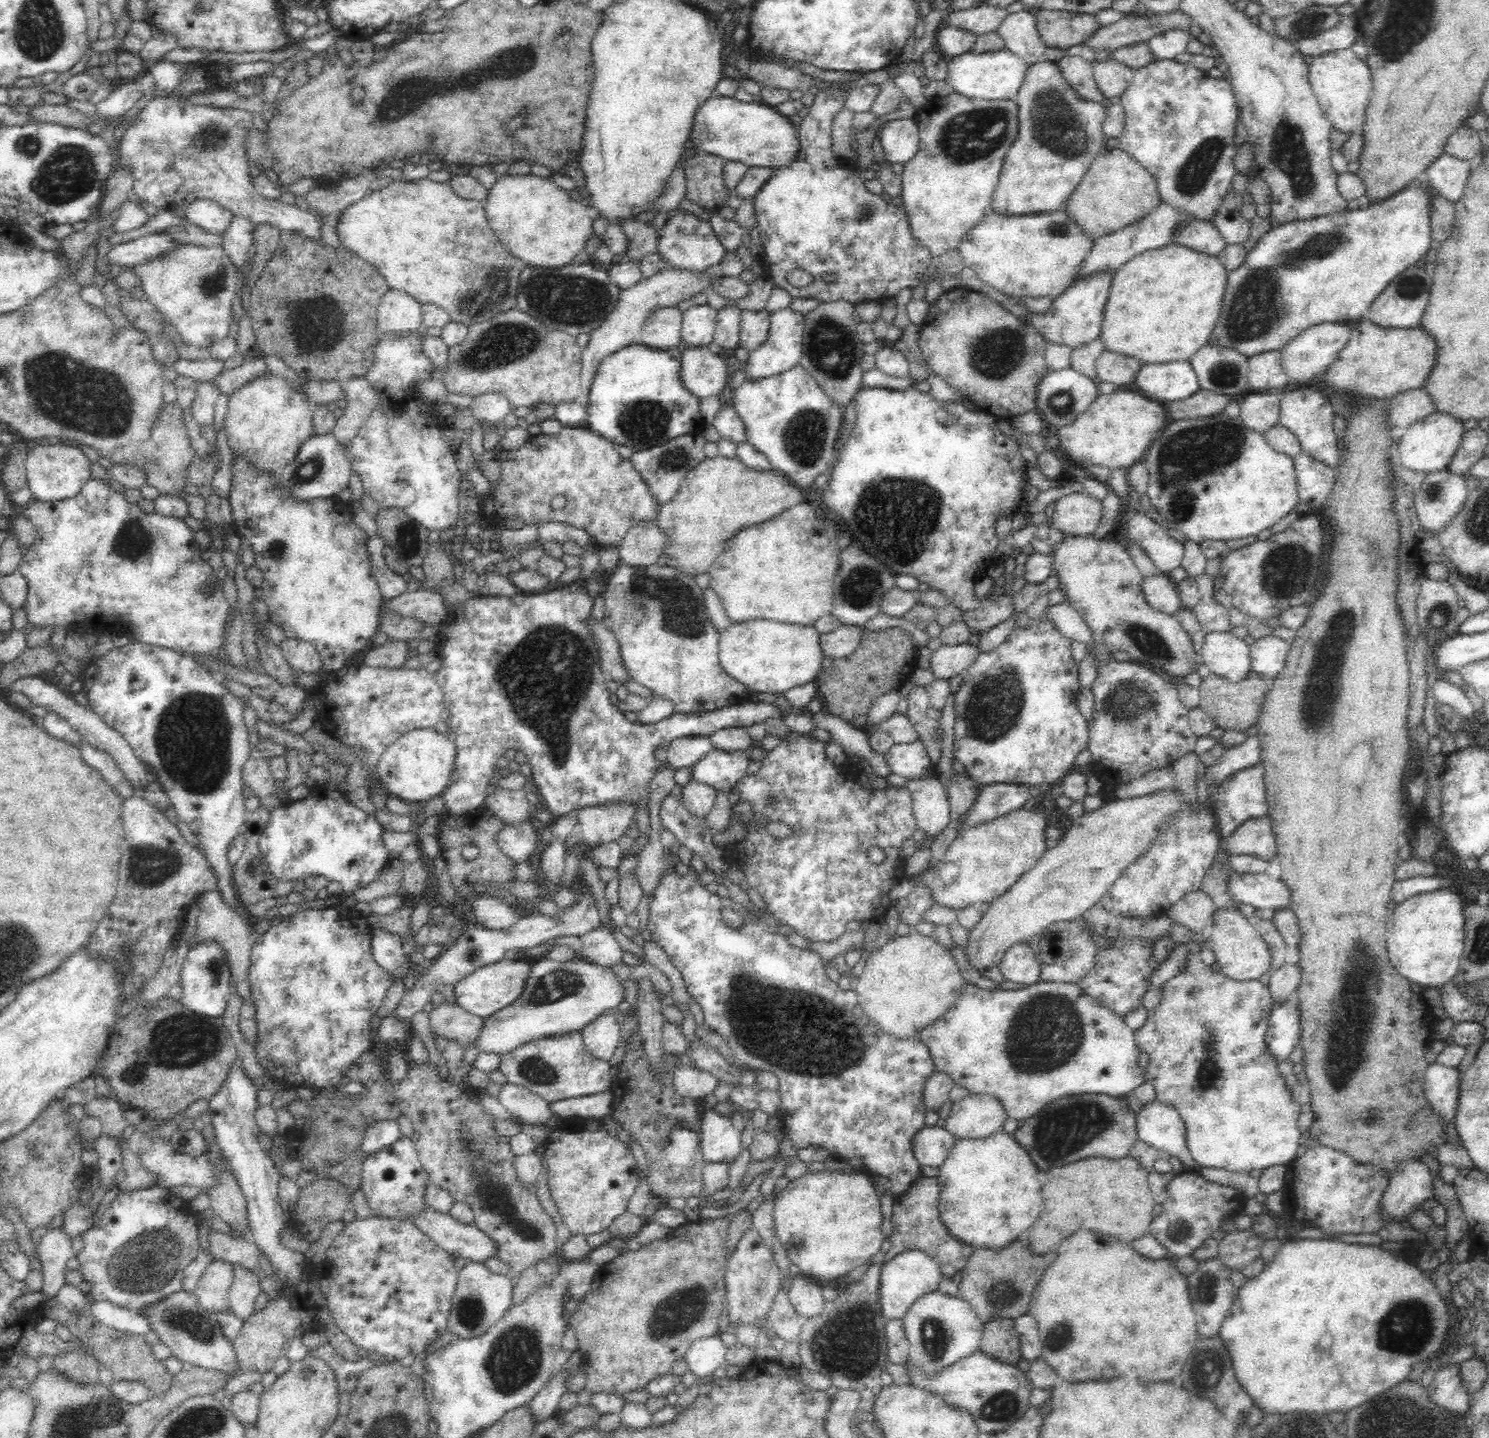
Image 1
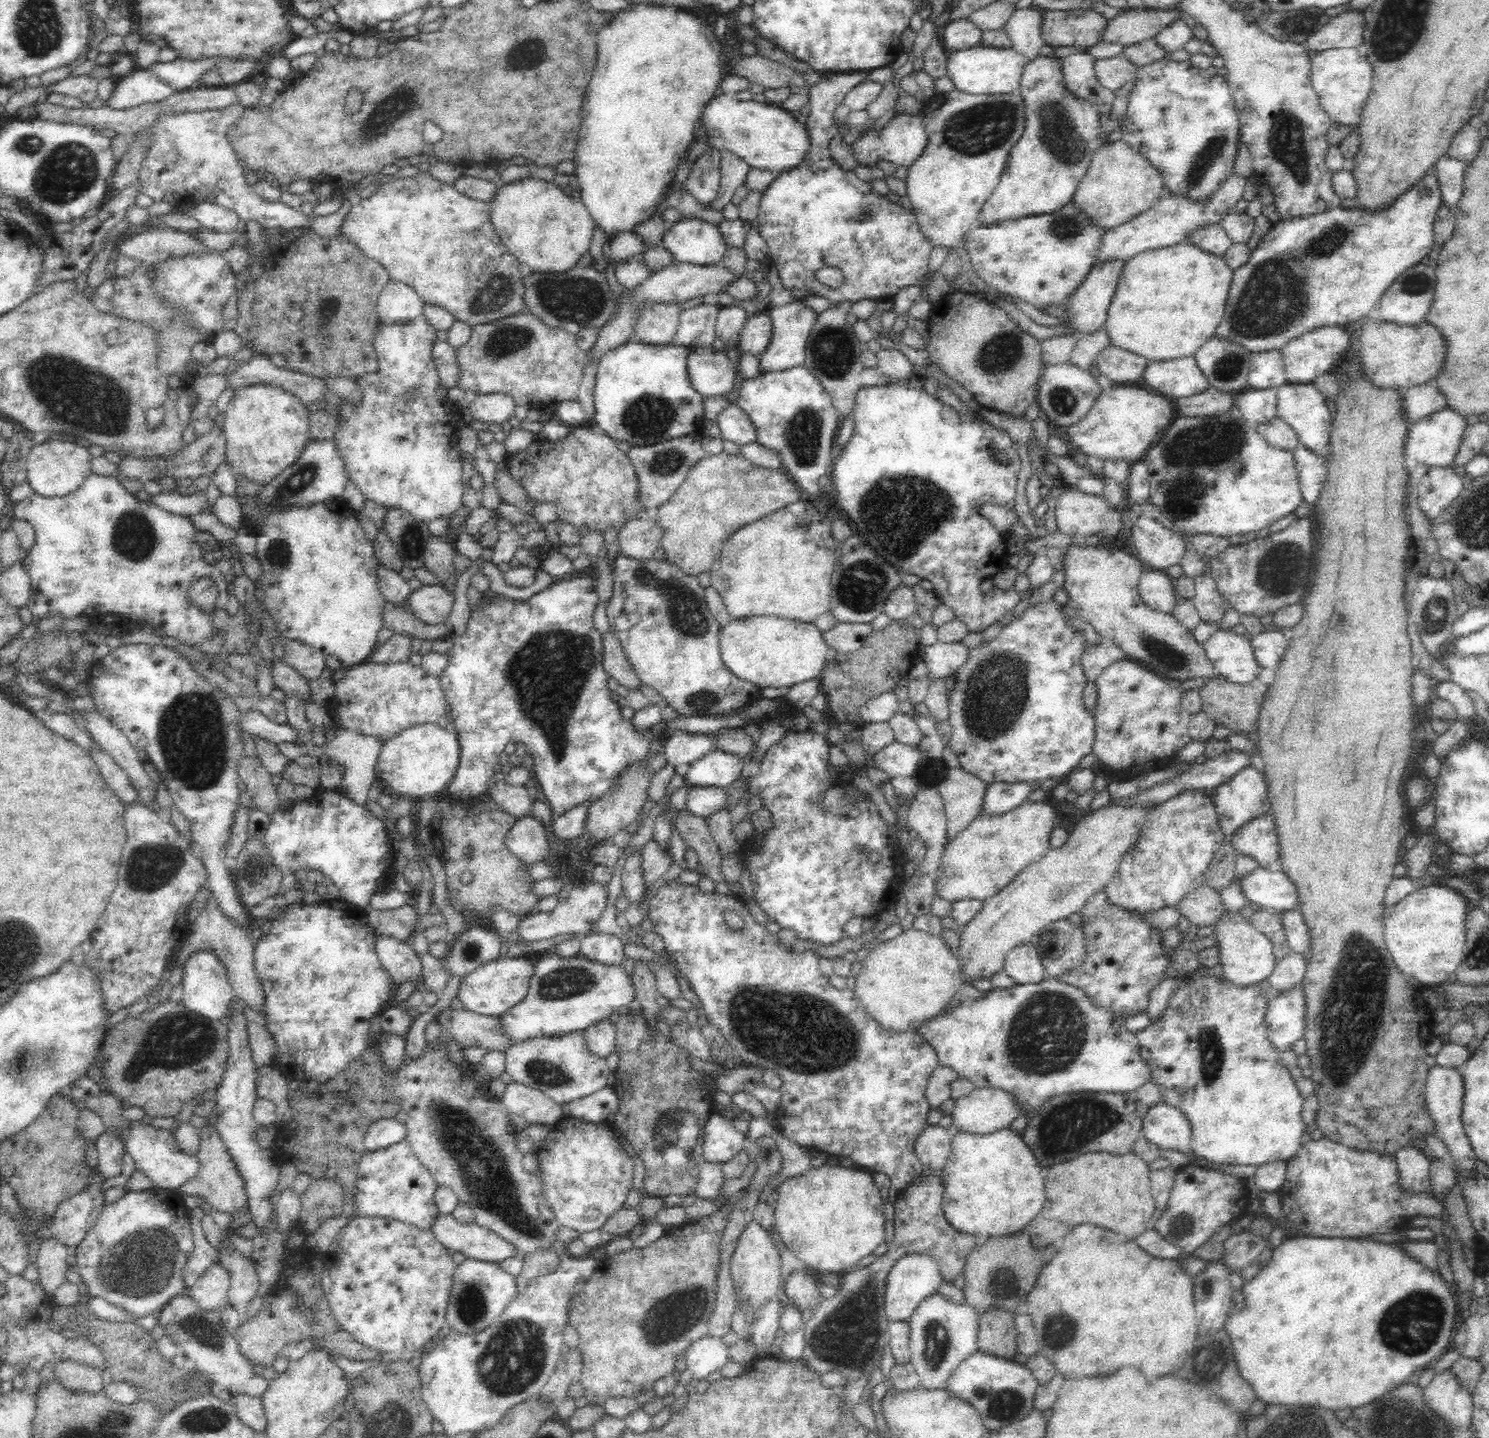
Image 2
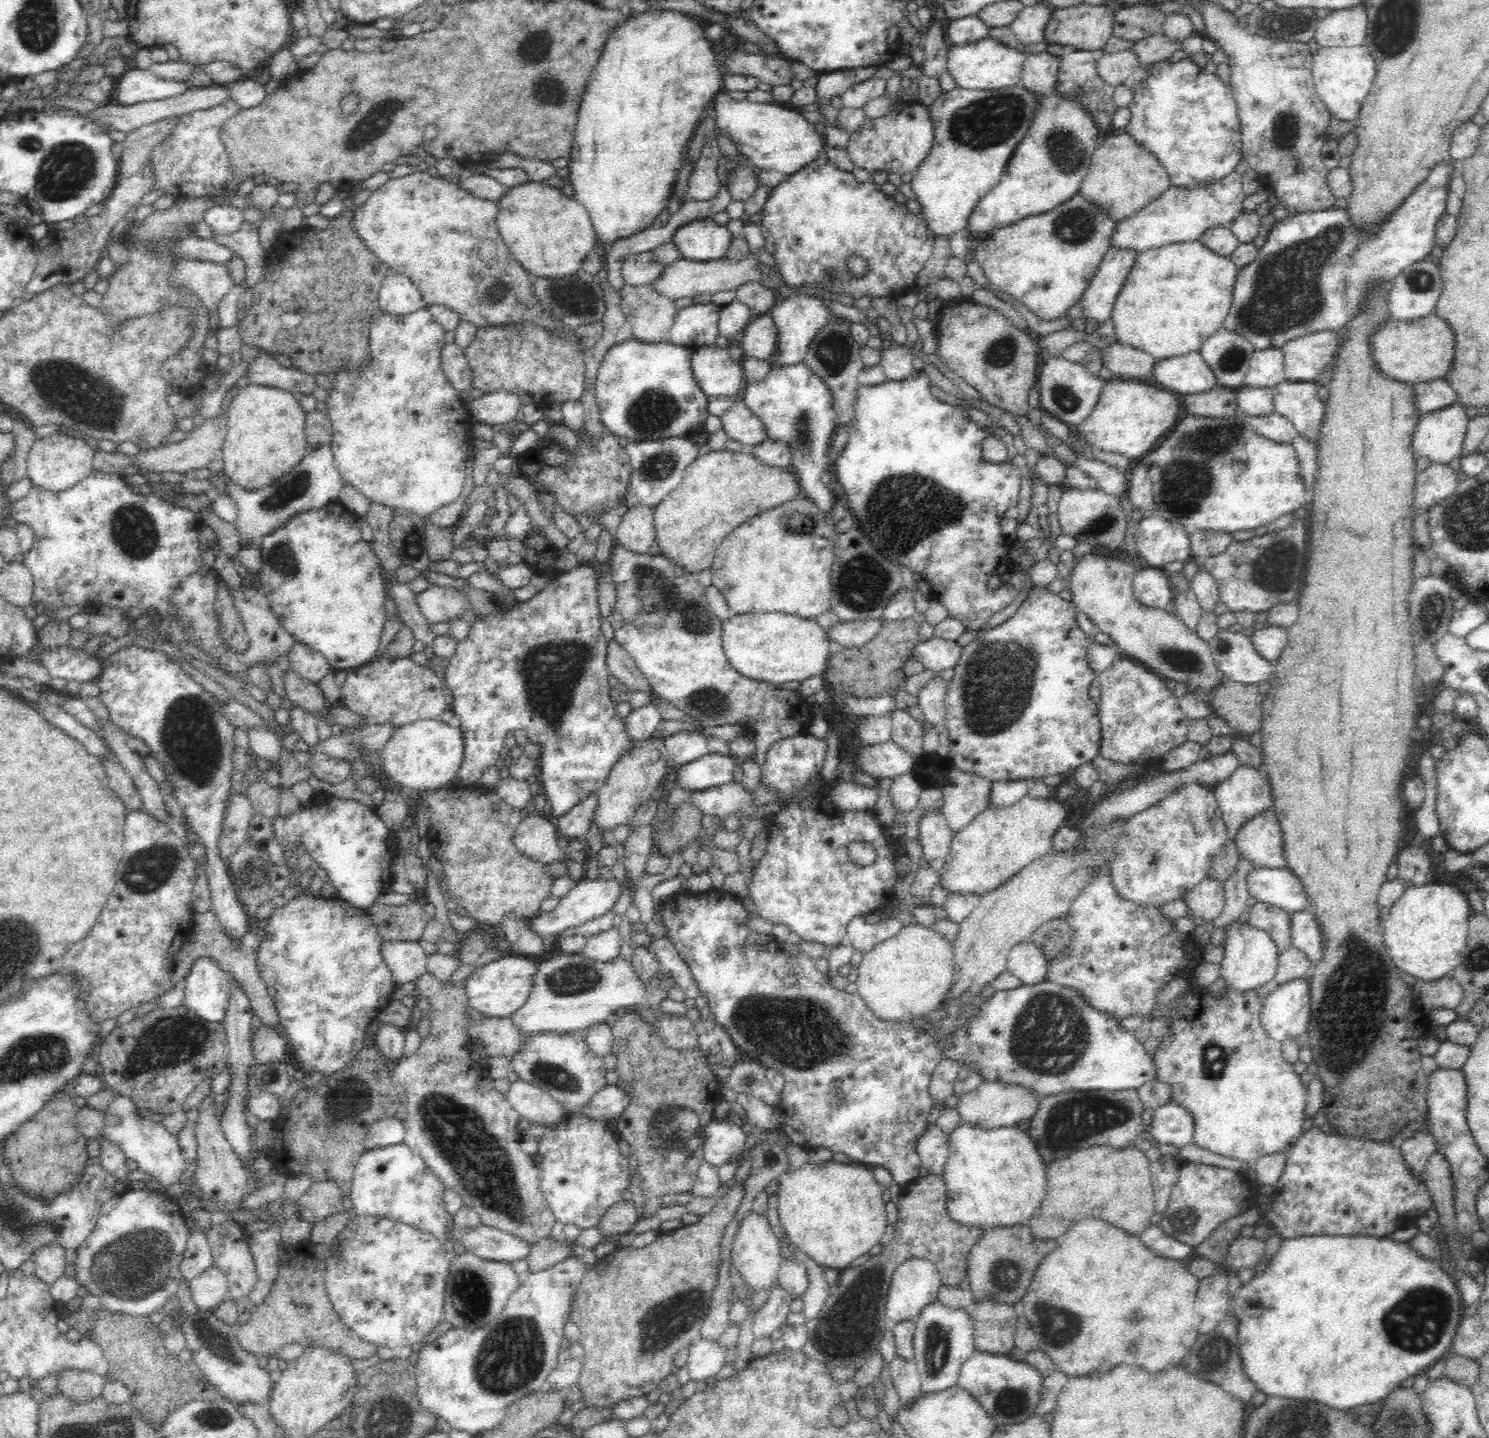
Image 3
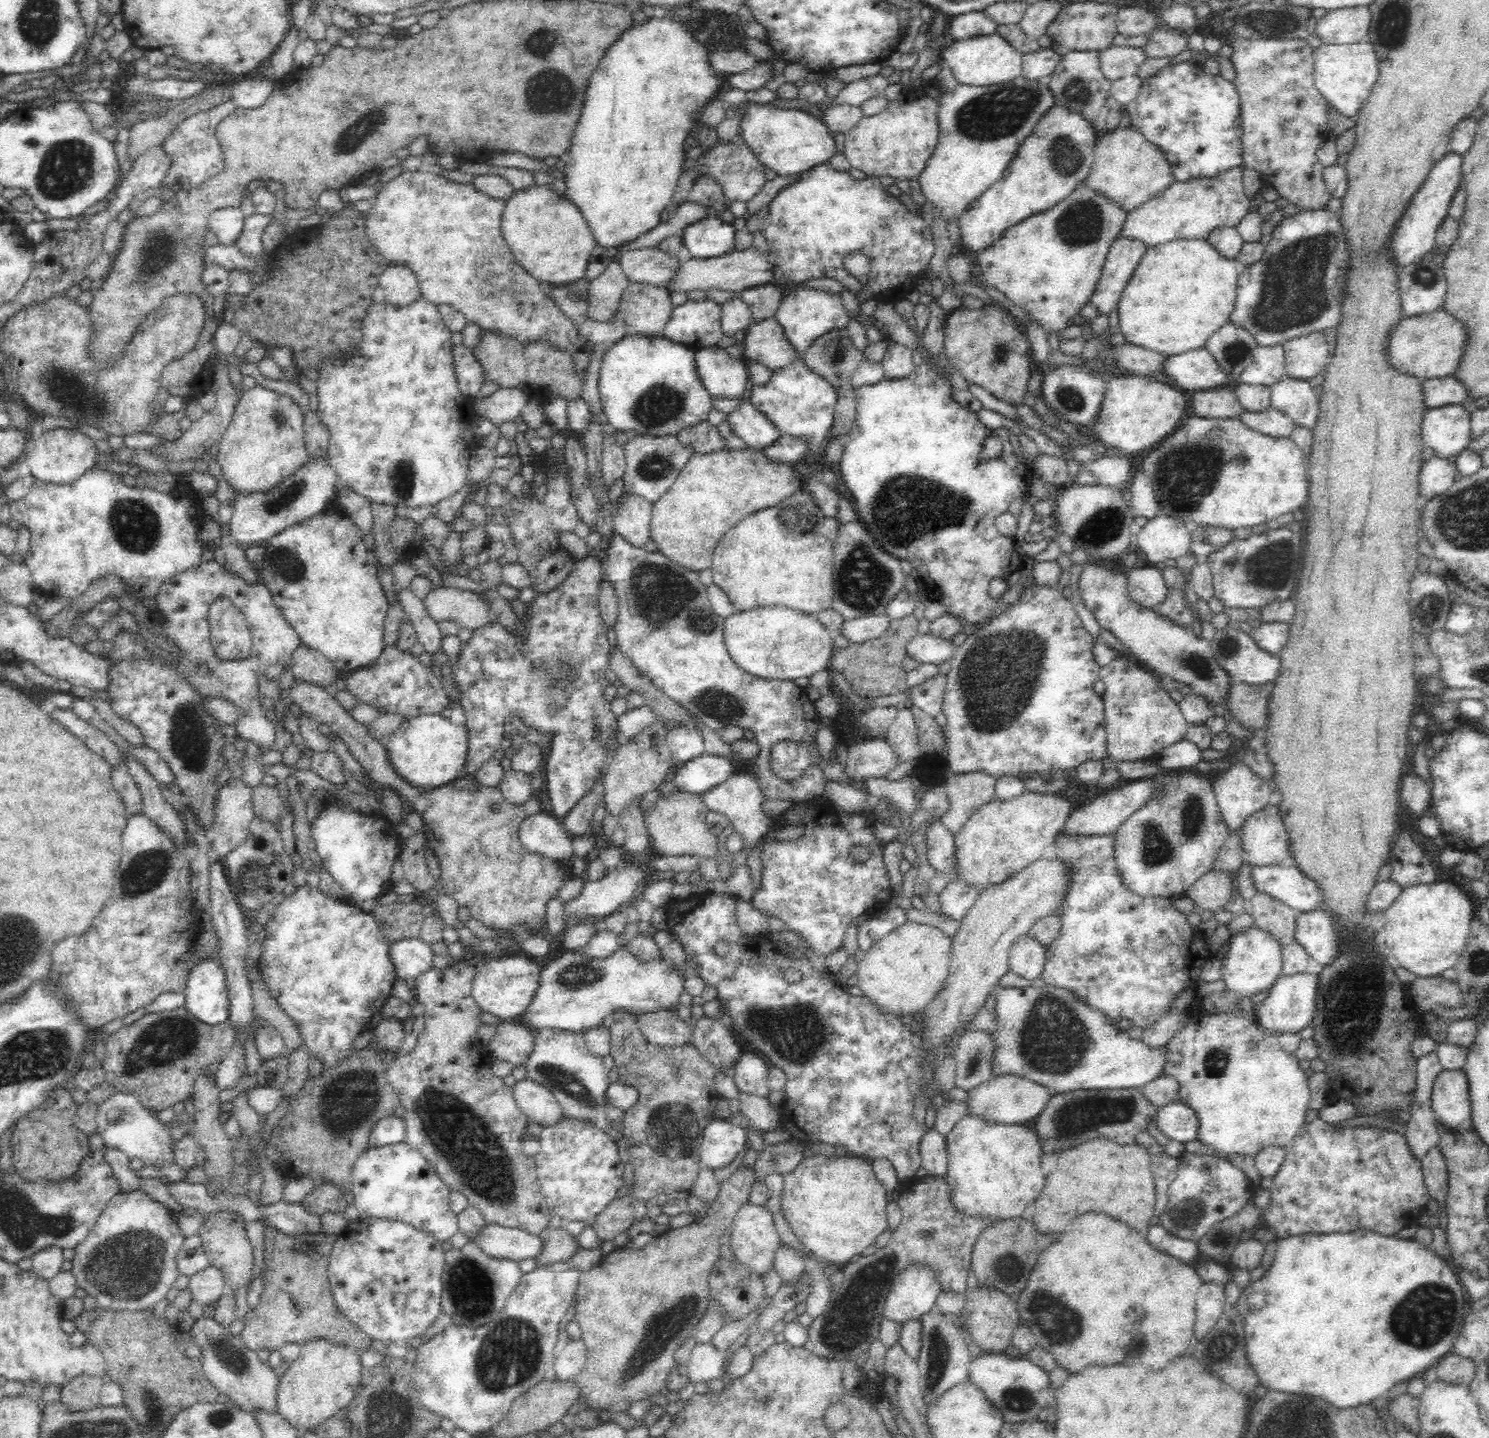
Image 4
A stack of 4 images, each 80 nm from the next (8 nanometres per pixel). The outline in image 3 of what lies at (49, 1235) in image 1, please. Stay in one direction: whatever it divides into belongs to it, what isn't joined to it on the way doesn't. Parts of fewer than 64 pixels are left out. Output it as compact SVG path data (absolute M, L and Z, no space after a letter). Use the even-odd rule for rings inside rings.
M46 1244L33 1255L35 1275L51 1285L59 1276L64 1275L67 1266L65 1248L58 1244Z

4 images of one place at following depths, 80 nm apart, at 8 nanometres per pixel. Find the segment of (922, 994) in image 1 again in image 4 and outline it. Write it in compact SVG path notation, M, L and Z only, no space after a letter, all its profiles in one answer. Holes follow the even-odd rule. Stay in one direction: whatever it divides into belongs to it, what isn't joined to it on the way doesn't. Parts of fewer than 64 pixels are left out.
M906 921L874 942L864 953L862 959L857 963L855 973L859 980L858 986L864 995L874 999L880 1005L882 1011L896 1013L899 1016L902 1014L914 1015L920 1012L942 988L942 983L949 973L952 946L952 937L947 936L940 927Z

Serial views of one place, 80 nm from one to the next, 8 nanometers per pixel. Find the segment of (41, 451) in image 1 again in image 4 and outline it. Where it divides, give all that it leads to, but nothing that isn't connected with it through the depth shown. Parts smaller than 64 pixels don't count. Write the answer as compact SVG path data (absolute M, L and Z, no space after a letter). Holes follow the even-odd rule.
M77 426L50 428L43 432L40 438L30 442L26 452L26 462L35 479L52 483L67 483L94 468L98 454L94 440L88 434L80 432Z

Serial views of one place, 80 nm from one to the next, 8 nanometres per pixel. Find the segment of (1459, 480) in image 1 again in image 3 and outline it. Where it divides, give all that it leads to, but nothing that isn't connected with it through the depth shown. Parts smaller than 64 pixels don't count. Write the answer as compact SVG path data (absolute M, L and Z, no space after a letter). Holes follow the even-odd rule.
M1430 464L1417 476L1414 492L1415 507L1429 509L1436 501L1448 498L1457 487L1458 469L1455 464Z

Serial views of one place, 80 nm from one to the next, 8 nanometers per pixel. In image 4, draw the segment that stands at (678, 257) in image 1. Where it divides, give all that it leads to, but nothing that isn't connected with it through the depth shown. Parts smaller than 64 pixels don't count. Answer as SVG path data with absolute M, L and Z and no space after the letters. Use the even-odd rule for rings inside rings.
M704 216L689 225L682 236L692 259L722 256L734 249L737 229L732 222Z

